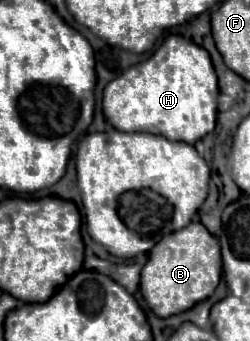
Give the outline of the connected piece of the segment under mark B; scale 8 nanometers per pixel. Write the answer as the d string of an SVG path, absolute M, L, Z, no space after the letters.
M192 222L186 228L164 236L152 250L150 260L142 268L140 292L148 308L158 318L168 318L190 310L194 304L206 300L214 294L222 274L220 244L200 222Z

